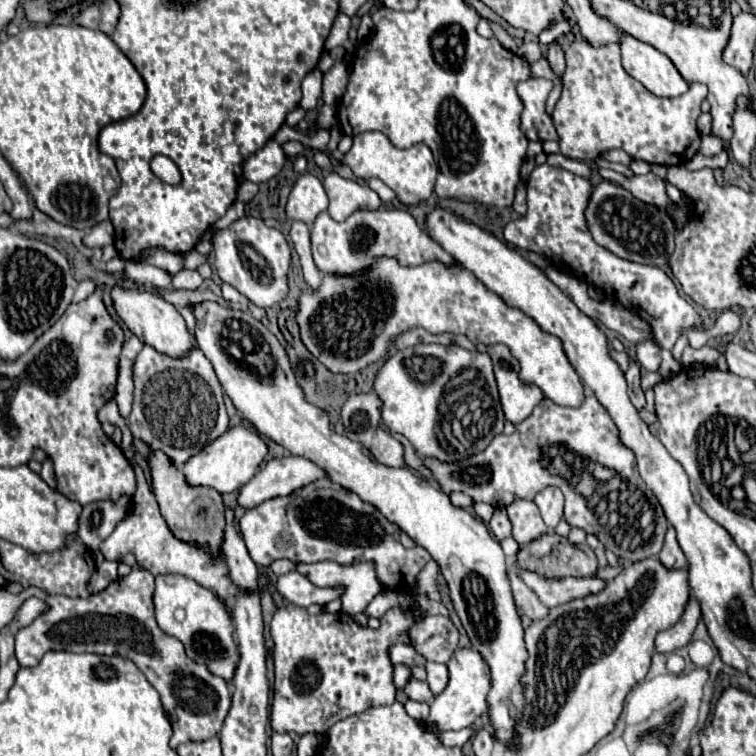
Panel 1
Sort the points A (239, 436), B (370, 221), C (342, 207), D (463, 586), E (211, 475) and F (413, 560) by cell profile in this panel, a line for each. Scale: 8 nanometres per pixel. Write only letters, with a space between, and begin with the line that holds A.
A E
B
C
D
F

